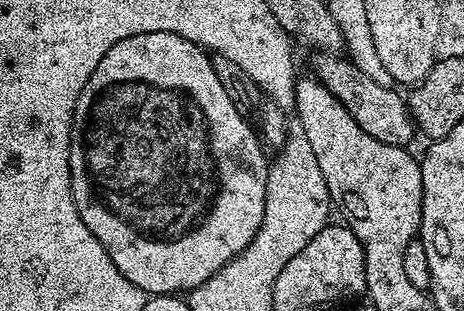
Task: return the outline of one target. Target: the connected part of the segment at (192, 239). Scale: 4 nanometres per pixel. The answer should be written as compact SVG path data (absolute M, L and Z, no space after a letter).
M152 32L123 38L115 42L107 54L103 54L103 62L95 66L95 74L87 78L87 86L83 86L83 94L79 94L79 102L73 111L73 137L69 147L71 190L75 206L87 230L91 230L91 234L103 242L107 254L111 254L111 262L115 262L123 276L129 282L135 282L135 286L139 286L146 294L190 293L193 288L207 282L227 262L234 260L255 238L263 222L270 161L265 160L266 149L254 125L249 123L246 117L239 114L239 110L235 110L231 98L227 98L227 90L223 90L223 82L219 82L213 69L210 53L187 38L179 38L179 34Z

